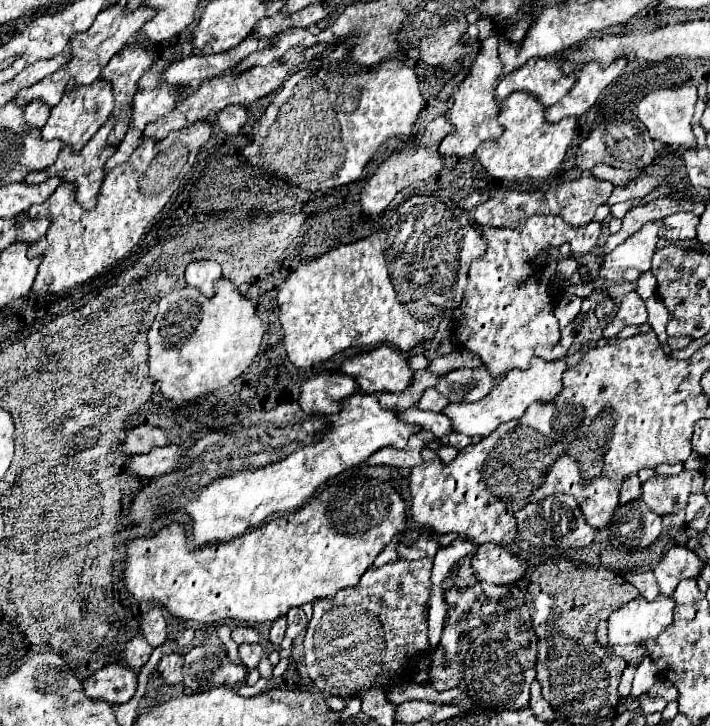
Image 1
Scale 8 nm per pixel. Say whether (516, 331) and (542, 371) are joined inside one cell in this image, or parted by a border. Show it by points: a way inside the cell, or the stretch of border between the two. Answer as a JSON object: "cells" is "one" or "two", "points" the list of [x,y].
{"cells":"two","points":[[499,381],[502,381],[512,370],[525,370],[526,368],[528,368],[531,359],[535,355]]}

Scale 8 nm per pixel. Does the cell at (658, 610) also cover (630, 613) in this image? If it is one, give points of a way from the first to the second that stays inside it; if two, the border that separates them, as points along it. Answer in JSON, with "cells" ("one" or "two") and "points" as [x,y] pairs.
{"cells":"one","points":[[644,614]]}

